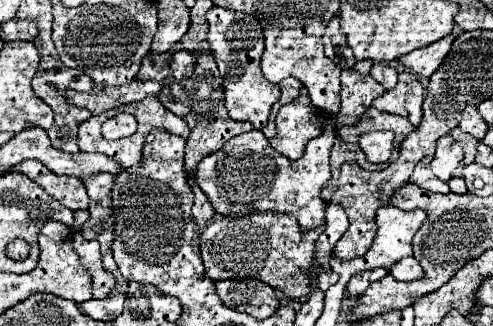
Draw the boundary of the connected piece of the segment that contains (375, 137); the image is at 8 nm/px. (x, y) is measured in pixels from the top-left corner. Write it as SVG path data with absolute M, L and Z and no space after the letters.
M392 131L364 133L359 140L359 146L370 163L386 163L394 149L392 143L394 143Z

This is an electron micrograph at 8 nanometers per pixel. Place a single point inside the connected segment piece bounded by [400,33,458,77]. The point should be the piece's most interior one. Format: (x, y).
(424, 62)

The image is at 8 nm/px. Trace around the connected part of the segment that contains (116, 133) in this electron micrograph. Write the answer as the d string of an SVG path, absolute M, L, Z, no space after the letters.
M118 113L105 121L101 127L101 133L107 140L117 140L134 135L138 129L138 121L130 113Z

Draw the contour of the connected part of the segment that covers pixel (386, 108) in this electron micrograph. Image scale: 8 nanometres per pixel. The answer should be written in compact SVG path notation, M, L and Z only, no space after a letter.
M398 73L398 83L394 89L386 91L382 97L378 97L372 105L378 111L402 115L406 117L414 127L420 125L422 119L422 101L424 101L424 87L412 73Z

